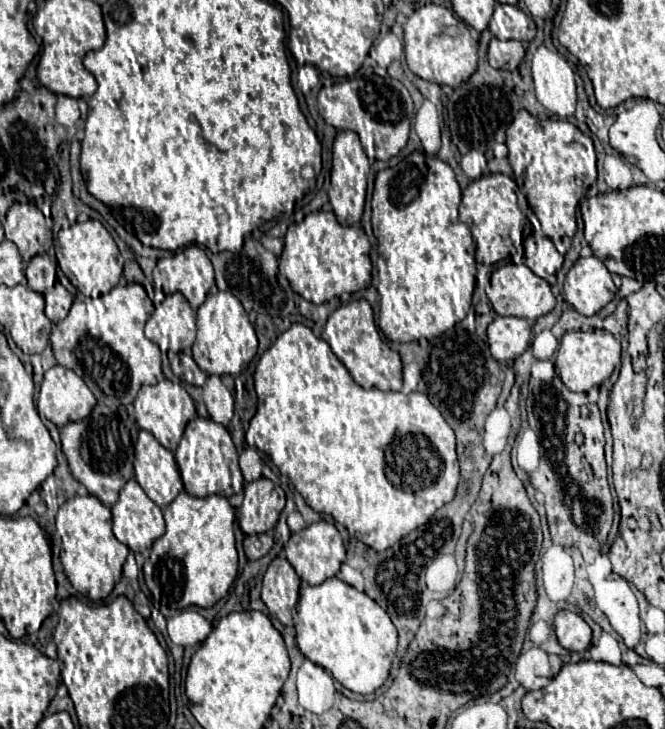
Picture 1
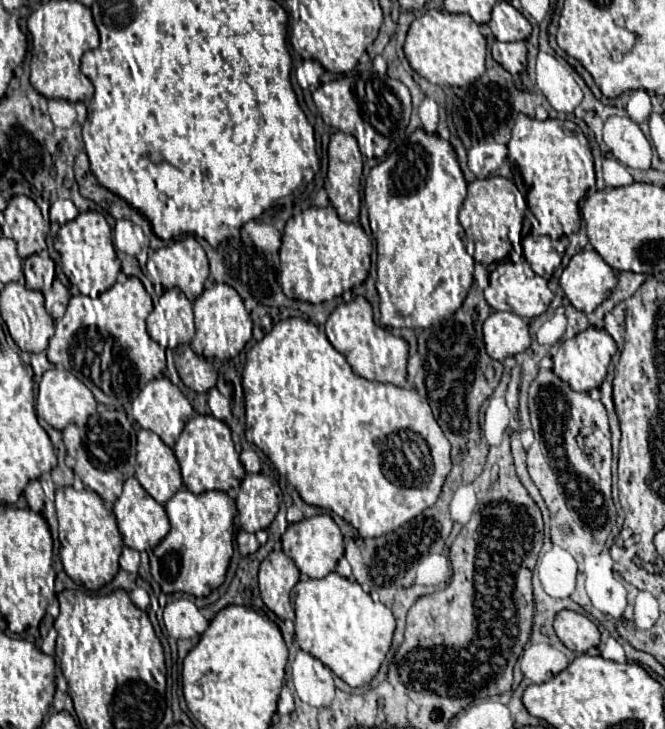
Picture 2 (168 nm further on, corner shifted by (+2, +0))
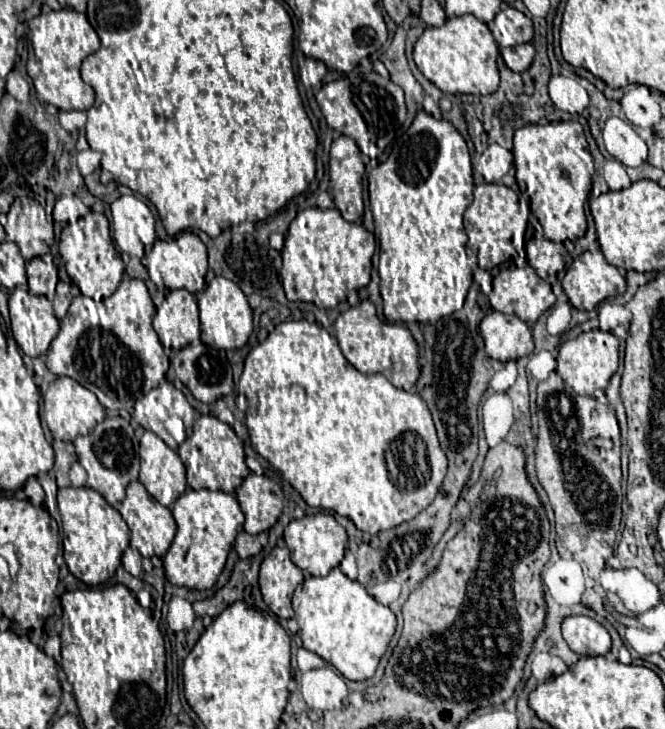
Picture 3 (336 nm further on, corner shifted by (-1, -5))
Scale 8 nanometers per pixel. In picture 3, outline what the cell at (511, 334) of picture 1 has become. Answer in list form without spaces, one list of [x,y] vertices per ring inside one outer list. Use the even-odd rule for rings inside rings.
[[[489,312],[481,320],[481,336],[485,340],[487,356],[509,362],[533,352],[533,338],[529,326],[515,314],[507,316],[501,312]]]

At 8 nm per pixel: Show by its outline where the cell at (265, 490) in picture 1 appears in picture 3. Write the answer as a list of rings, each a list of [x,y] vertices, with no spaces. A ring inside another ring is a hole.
[[[249,474],[237,490],[237,500],[245,514],[245,532],[267,532],[283,510],[283,492],[278,484],[267,476]]]

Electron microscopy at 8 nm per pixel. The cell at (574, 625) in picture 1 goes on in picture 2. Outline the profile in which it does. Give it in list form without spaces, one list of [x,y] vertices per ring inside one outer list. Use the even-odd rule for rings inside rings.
[[[560,611],[554,619],[558,639],[576,653],[586,653],[600,645],[600,629],[588,617],[574,611]]]

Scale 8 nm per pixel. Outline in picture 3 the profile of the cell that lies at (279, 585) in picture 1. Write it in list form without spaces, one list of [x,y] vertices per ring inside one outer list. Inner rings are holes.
[[[275,546],[261,564],[259,588],[265,604],[279,618],[293,618],[291,596],[299,582],[303,582],[303,572],[291,562],[289,548]]]

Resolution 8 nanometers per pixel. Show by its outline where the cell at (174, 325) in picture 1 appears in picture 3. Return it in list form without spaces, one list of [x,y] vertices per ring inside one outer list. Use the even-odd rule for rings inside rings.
[[[173,290],[165,302],[157,308],[153,328],[167,348],[175,354],[189,342],[199,338],[199,312],[197,300],[187,290]]]

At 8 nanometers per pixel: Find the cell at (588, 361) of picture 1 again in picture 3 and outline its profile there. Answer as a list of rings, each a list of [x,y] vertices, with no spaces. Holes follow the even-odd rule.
[[[591,330],[579,334],[575,340],[565,340],[559,346],[557,356],[557,374],[567,386],[571,386],[581,396],[593,396],[599,390],[605,390],[609,378],[619,366],[619,340],[611,332]]]

